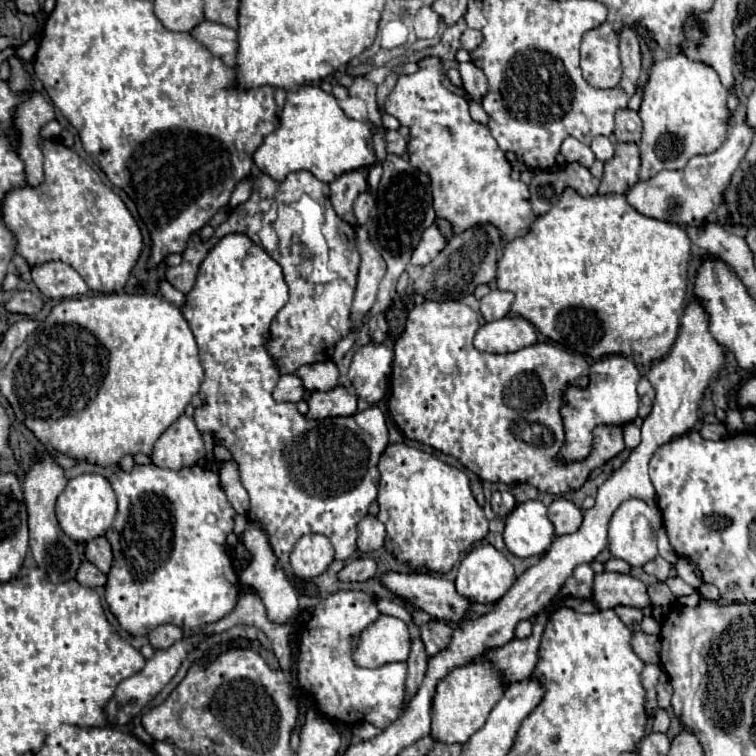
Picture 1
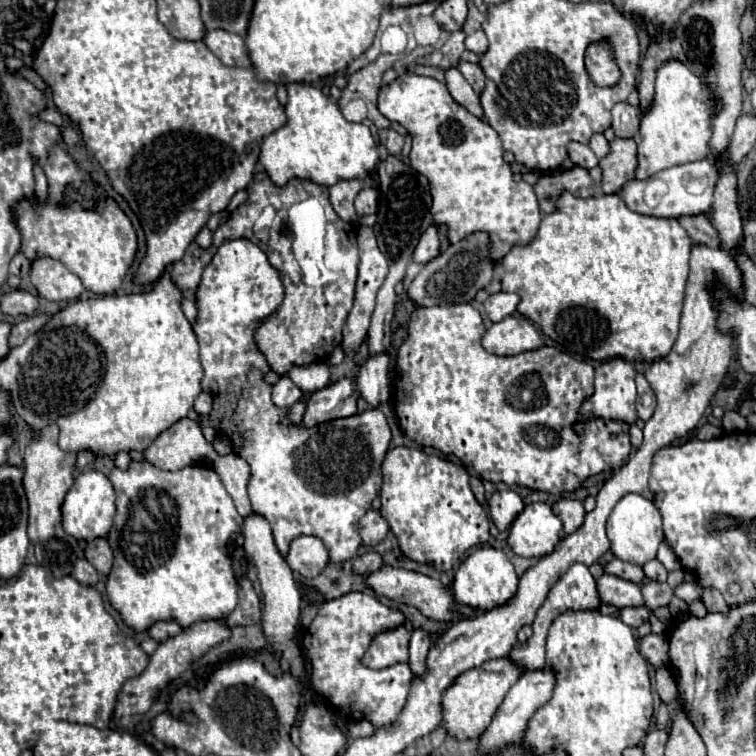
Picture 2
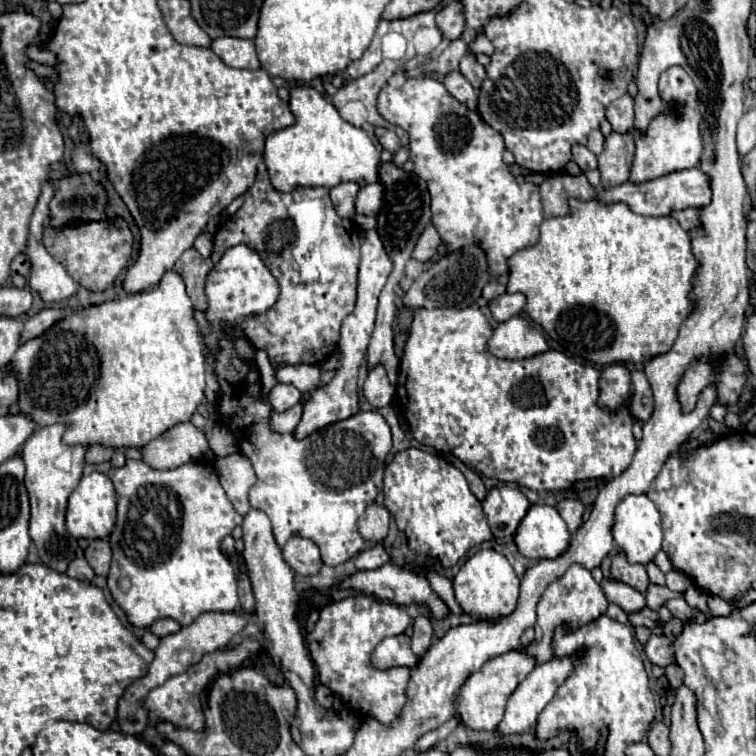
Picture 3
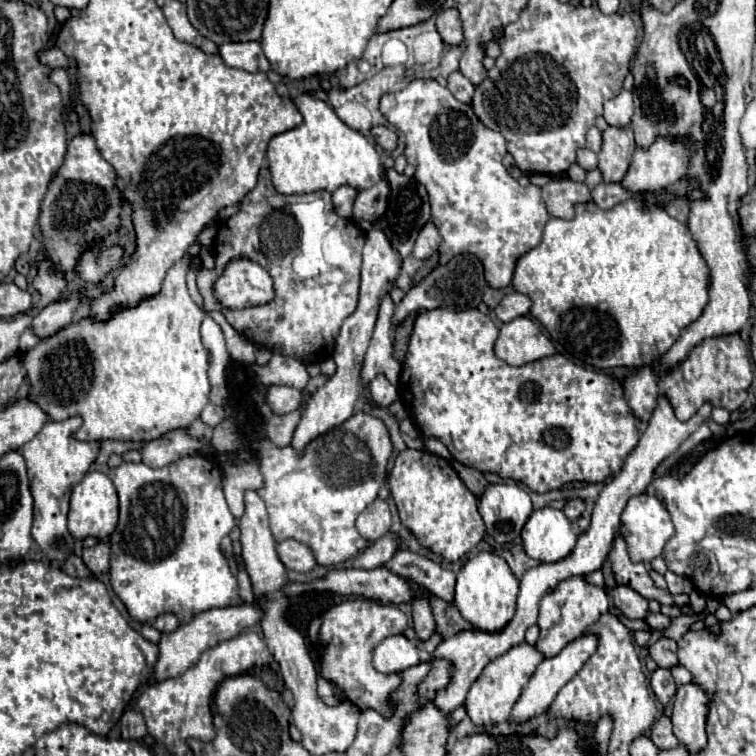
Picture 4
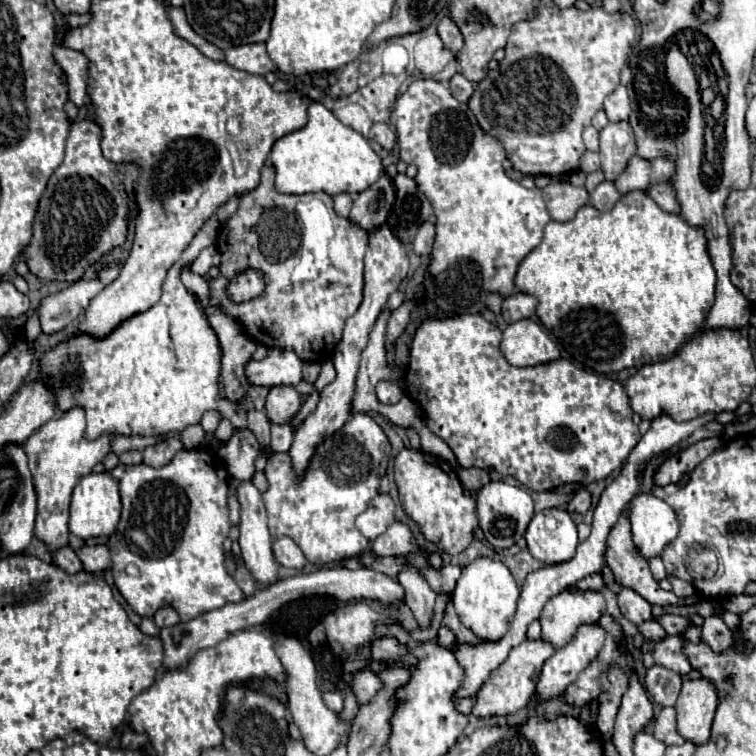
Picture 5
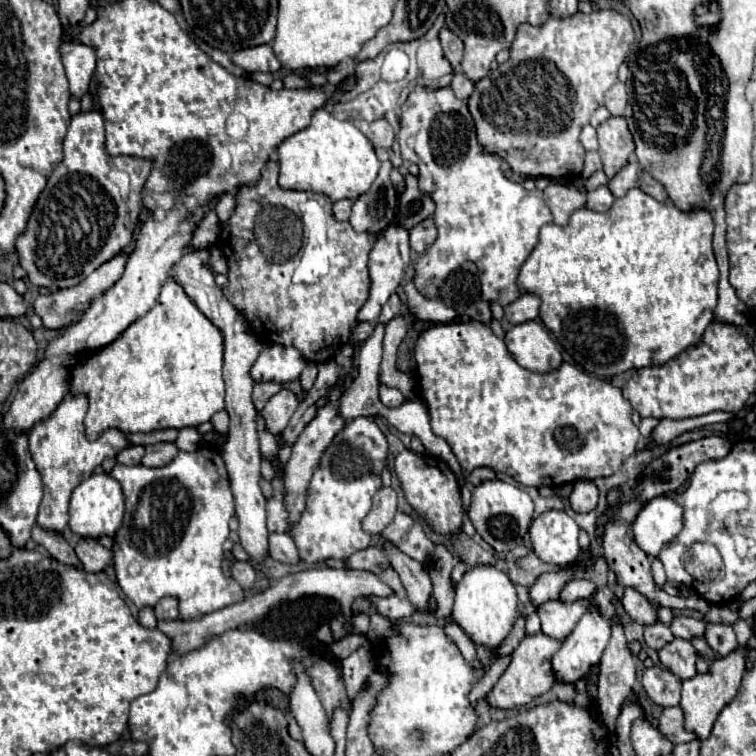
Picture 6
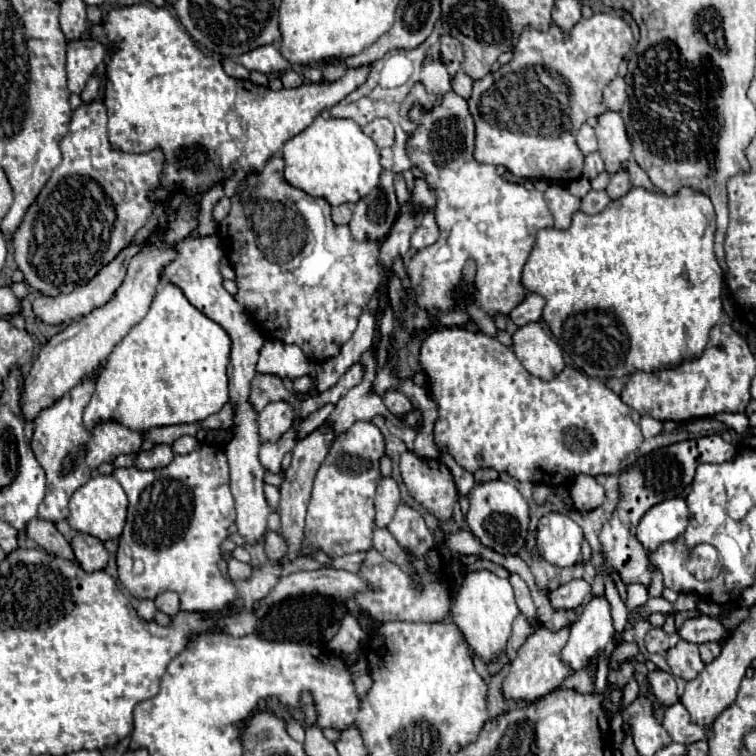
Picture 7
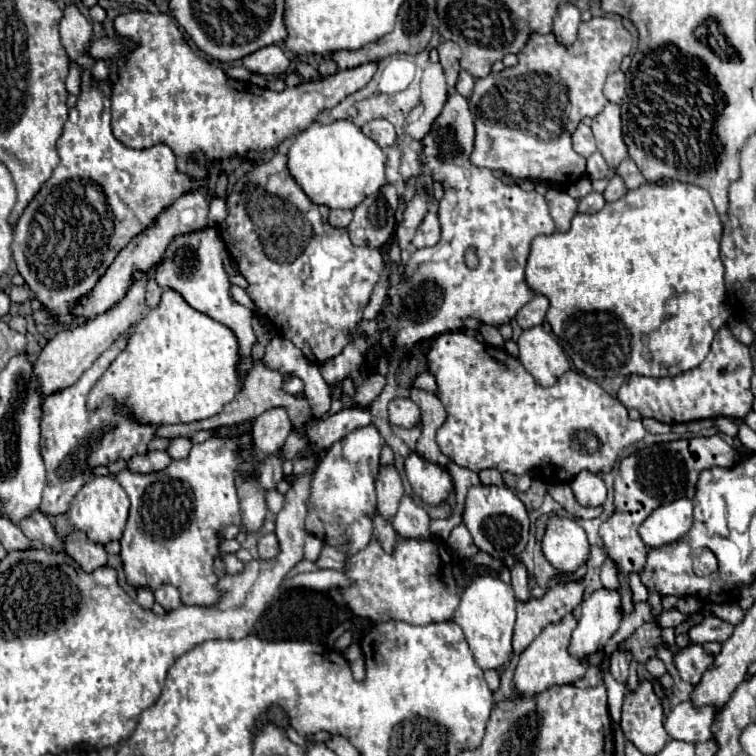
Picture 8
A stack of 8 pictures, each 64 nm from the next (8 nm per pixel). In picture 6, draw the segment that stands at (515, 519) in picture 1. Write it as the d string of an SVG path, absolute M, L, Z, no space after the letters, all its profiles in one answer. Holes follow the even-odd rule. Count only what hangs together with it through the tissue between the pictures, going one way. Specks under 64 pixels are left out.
M548 510L532 520L532 550L540 560L566 568L580 556L578 534L578 524L566 512Z

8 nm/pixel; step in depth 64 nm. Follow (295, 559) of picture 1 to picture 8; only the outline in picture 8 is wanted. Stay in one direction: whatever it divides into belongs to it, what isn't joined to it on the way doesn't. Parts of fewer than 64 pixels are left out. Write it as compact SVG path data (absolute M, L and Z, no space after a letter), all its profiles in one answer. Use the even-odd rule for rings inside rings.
M266 534L258 538L258 554L262 560L270 560L278 554L278 540L274 534Z

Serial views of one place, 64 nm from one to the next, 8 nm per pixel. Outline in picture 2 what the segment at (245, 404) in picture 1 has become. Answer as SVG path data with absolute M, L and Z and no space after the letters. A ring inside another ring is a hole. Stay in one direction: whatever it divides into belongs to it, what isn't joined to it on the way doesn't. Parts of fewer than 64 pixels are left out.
M230 240L218 248L216 256L202 274L202 282L196 294L198 322L194 324L194 332L198 336L200 360L204 368L202 386L214 398L210 424L232 440L234 452L240 454L252 468L252 478L248 484L252 510L256 514L262 514L270 522L278 550L286 554L290 542L296 536L310 534L322 538L324 546L328 548L330 562L338 564L354 558L358 548L362 546L358 520L372 506L372 500L380 492L380 466L390 448L390 426L386 422L386 416L378 408L326 422L326 430L318 426L300 428L280 424L288 410L274 406L274 402L270 400L272 386L264 382L264 372L268 372L270 366L264 354L254 344L254 330L280 306L282 298L282 280L278 272L268 264L266 254L256 244L252 244L250 240Z

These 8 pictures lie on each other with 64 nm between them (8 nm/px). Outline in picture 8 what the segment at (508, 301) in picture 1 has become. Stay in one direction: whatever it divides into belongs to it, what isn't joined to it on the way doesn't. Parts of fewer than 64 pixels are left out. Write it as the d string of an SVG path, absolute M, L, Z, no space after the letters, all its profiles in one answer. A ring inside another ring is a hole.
M536 294L532 302L528 302L518 314L516 314L516 322L528 330L534 326L540 326L546 320L546 312L550 308L550 300L542 294Z

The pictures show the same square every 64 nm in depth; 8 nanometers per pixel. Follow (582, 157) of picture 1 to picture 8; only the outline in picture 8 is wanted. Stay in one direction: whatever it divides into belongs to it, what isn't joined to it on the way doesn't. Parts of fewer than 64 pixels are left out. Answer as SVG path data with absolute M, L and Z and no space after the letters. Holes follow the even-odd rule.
M594 152L594 154L588 158L586 174L588 174L588 178L592 178L592 180L598 180L598 178L606 178L606 176L610 176L610 168L608 168L608 164L606 164L606 160L602 158L600 152Z

